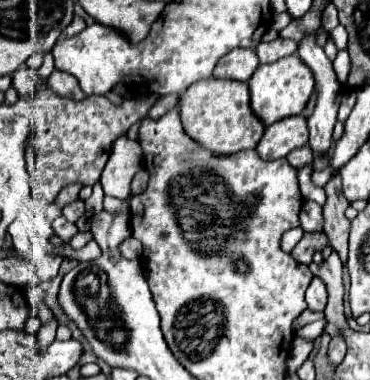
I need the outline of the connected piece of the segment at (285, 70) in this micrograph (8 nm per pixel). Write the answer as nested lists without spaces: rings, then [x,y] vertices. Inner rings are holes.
[[[297,54],[281,58],[273,64],[261,64],[249,80],[251,108],[263,120],[265,126],[271,126],[277,120],[301,114],[309,96],[313,94],[313,88],[315,88],[313,74],[311,70],[307,70],[307,66],[303,66],[303,60],[299,60]]]

